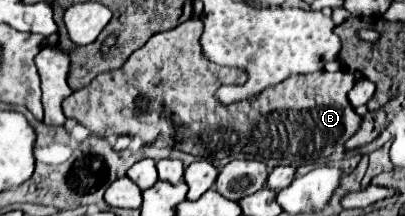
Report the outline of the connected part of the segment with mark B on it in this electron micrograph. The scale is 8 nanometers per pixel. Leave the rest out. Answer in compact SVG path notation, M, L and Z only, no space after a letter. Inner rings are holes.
M191 18L181 26L155 34L143 48L135 50L129 60L111 72L103 72L93 78L93 82L73 92L63 100L63 114L67 118L77 120L85 128L89 128L95 136L139 136L145 144L153 144L163 140L167 146L177 148L181 152L199 156L199 158L239 158L239 160L281 160L289 166L305 164L305 148L307 148L307 164L321 162L321 158L329 158L337 146L345 144L361 124L361 116L349 104L347 92L353 88L355 78L351 72L313 72L289 76L283 82L233 104L221 104L215 100L215 90L225 84L247 82L247 72L241 68L225 68L217 66L209 58L203 56L199 38L203 34L203 22L199 18Z

